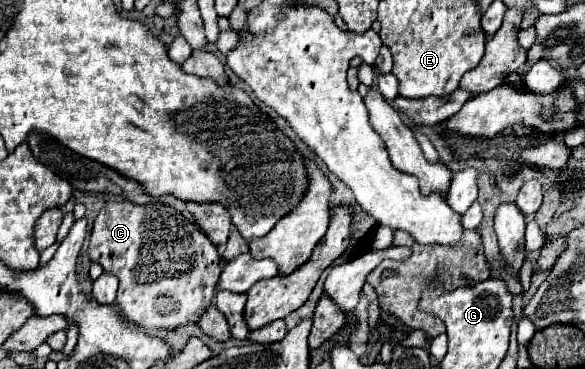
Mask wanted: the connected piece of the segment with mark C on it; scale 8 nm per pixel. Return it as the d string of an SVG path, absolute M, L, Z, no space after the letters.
M106 202L94 220L88 258L120 282L116 306L124 318L144 330L176 330L198 322L212 306L220 278L220 256L206 234L166 204L140 206Z

